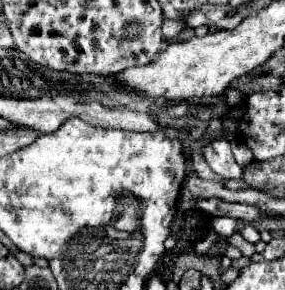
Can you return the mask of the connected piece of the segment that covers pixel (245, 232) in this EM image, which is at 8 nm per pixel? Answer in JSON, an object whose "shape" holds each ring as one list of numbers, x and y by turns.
{"shape":[[237,221,237,231,249,241,249,243,257,243,261,237,259,237,259,231,257,229,253,229,249,223,245,223,245,221]]}

